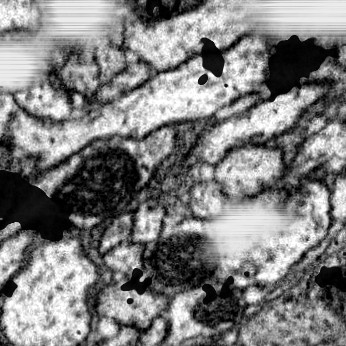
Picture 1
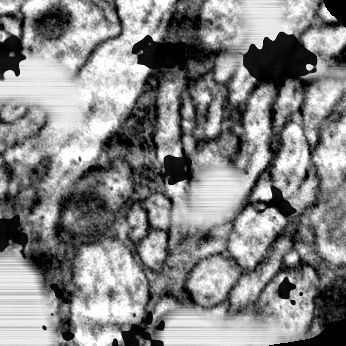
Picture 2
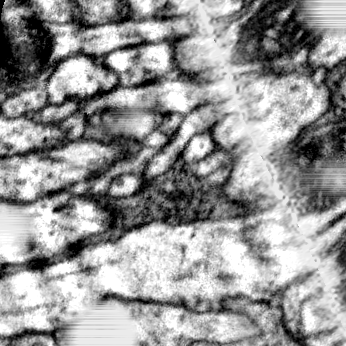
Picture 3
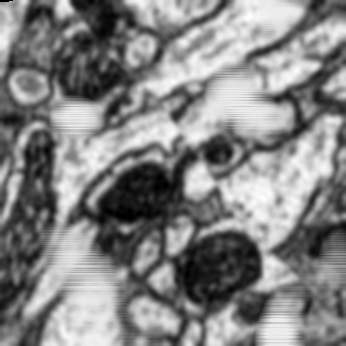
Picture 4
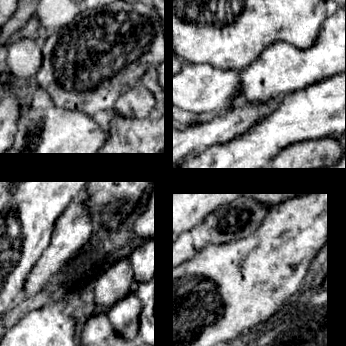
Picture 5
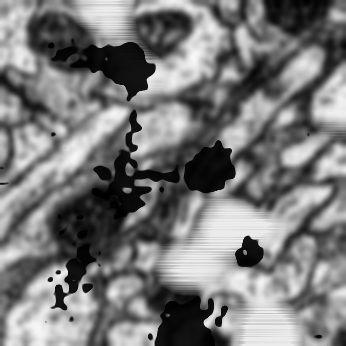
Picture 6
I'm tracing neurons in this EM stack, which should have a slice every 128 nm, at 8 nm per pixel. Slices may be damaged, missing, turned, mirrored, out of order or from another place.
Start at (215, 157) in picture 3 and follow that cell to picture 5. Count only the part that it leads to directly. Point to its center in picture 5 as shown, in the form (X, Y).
(116, 284)

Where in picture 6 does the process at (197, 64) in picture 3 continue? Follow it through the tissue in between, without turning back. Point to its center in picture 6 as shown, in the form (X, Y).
(134, 341)

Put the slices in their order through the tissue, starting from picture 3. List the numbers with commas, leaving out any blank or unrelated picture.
3, 2, 6, 1, 4, 5

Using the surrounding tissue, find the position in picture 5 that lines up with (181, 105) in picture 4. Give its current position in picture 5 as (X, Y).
(211, 145)

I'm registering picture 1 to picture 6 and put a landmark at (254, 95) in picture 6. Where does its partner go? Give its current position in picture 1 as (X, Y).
(260, 57)

